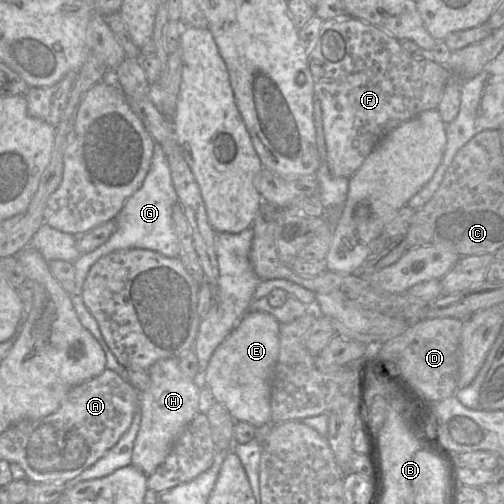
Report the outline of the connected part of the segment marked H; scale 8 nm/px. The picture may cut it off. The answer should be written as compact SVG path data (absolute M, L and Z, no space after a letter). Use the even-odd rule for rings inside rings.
M178 358L159 359L147 370L150 385L140 392L141 423L133 445L131 465L150 476L167 457L177 437L199 412L200 388L183 375Z

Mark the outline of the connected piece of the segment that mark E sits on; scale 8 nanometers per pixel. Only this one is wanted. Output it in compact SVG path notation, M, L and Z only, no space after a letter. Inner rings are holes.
M248 310L213 352L204 371L205 386L235 421L247 422L255 428L270 422L270 380L278 352L279 322L270 314Z

